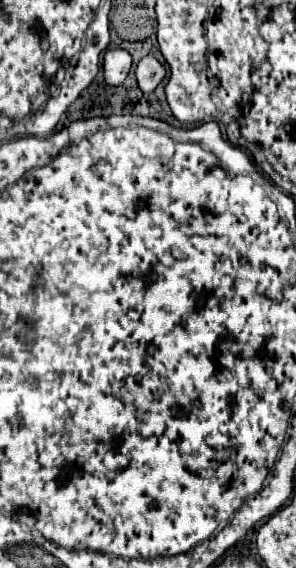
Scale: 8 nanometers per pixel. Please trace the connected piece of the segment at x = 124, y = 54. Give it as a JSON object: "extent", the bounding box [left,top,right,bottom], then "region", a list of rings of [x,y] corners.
{"extent":[103,48,131,86],"region":[[[115,48],[115,50],[107,50],[105,58],[103,58],[103,70],[105,70],[105,82],[111,86],[119,86],[123,84],[123,80],[127,78],[129,70],[131,70],[131,54],[127,50]]]}

